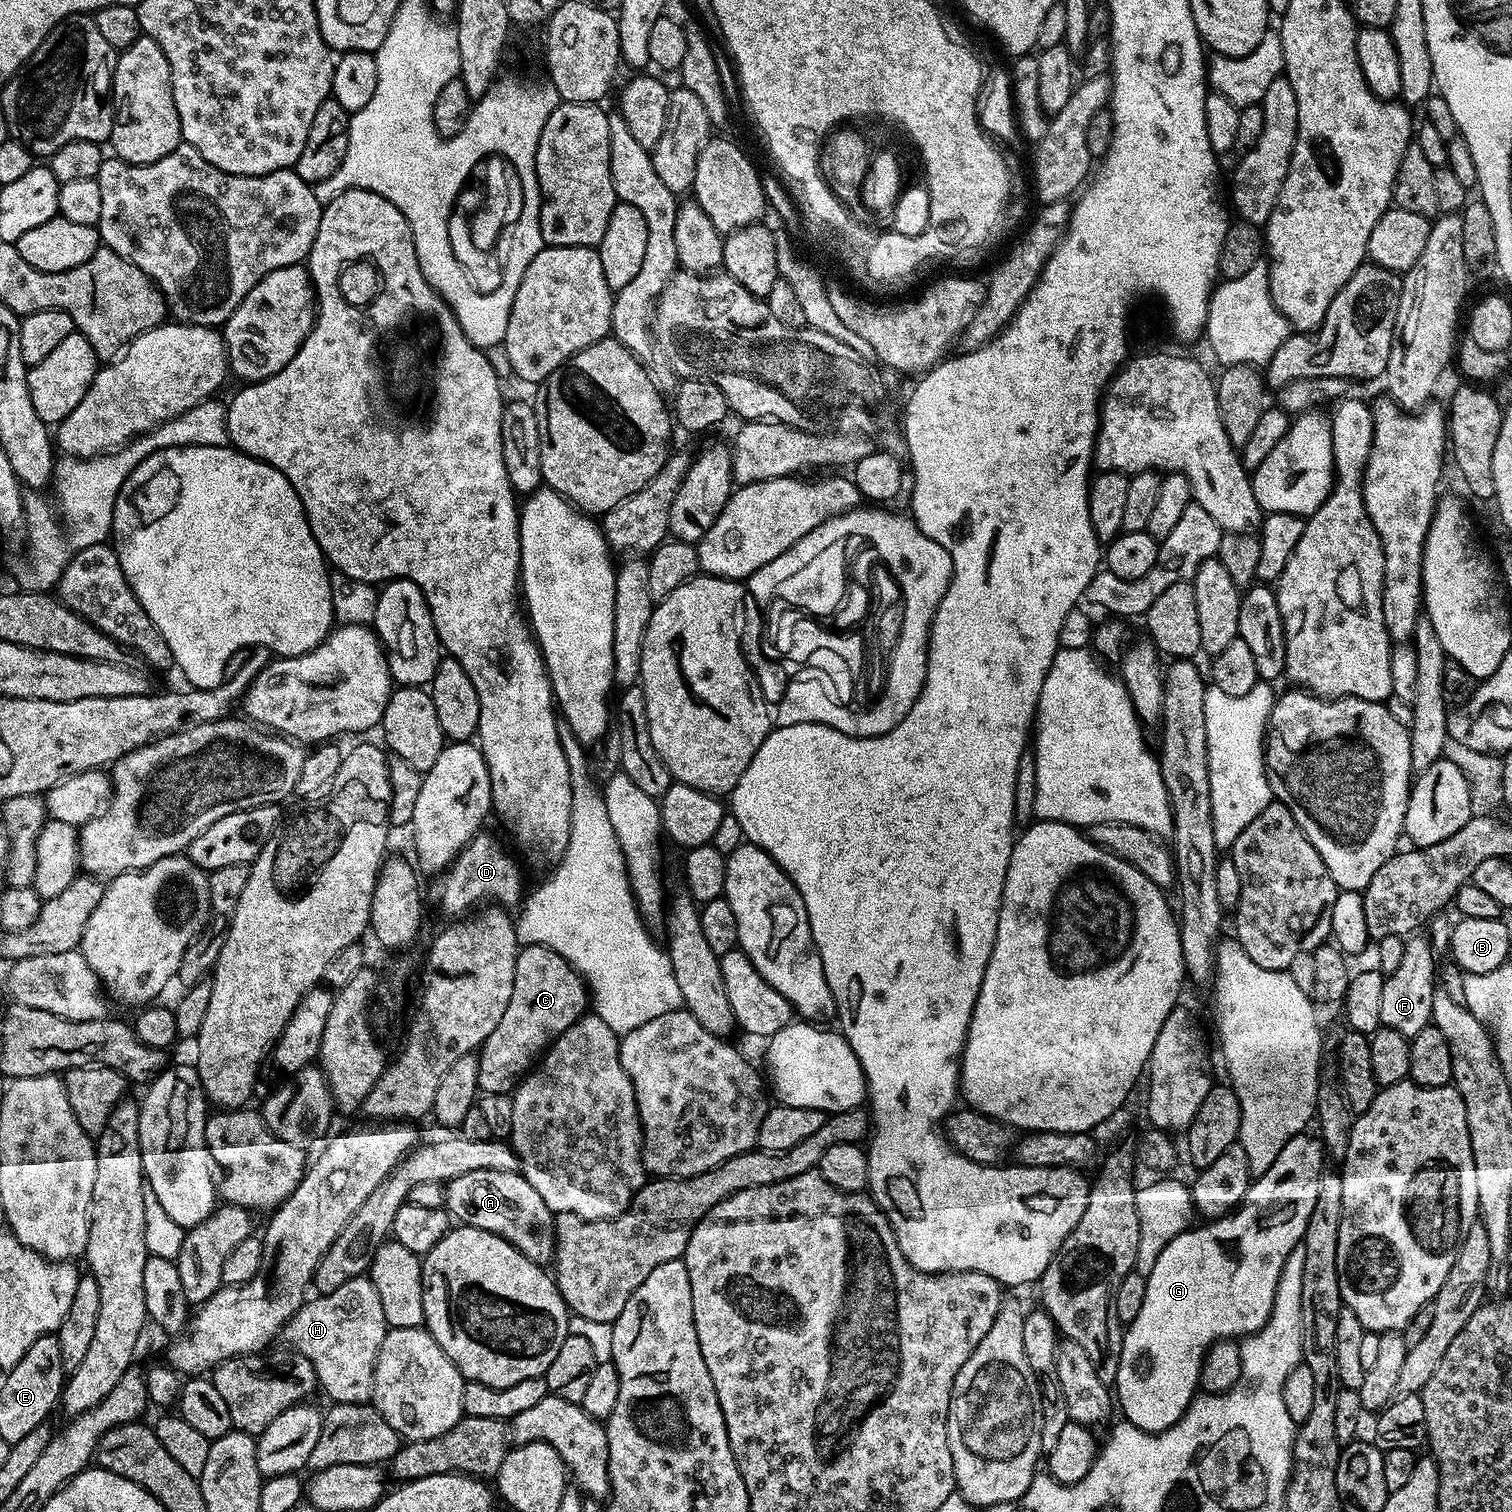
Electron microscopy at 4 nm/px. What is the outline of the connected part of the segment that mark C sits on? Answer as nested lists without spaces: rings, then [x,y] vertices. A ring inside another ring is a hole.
[[[525,944],[521,947],[516,965],[514,966],[514,991],[502,1019],[498,1026],[494,1026],[490,1038],[481,1044],[478,1049],[480,1061],[478,1062],[478,1086],[481,1093],[502,1094],[511,1093],[522,1077],[533,1067],[534,1061],[547,1049],[552,1041],[560,1037],[563,1032],[570,1030],[576,1020],[586,1015],[590,1008],[590,993],[583,976],[575,972],[554,950],[541,944]]]

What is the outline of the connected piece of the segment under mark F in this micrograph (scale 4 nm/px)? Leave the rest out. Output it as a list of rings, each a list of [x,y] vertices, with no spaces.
[[[1420,934],[1413,935],[1405,939],[1404,945],[1406,951],[1402,954],[1402,962],[1399,963],[1398,970],[1384,977],[1380,1023],[1383,1027],[1410,1038],[1418,1034],[1418,1030],[1432,1023],[1434,994],[1438,990],[1438,968],[1436,972],[1436,960],[1432,957],[1434,949],[1425,937],[1423,940]]]

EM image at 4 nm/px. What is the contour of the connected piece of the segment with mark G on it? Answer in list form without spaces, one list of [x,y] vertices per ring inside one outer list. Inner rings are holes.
[[[1301,1134],[1289,1138],[1286,1146],[1282,1146],[1282,1150],[1278,1150],[1278,1158],[1274,1158],[1270,1170],[1266,1170],[1262,1175],[1255,1177],[1252,1183],[1248,1185],[1248,1192],[1237,1208],[1232,1209],[1225,1216],[1209,1219],[1204,1222],[1201,1228],[1196,1228],[1197,1226],[1189,1227],[1187,1232],[1178,1234],[1178,1238],[1171,1240],[1162,1250],[1162,1254],[1158,1254],[1158,1262],[1154,1262],[1154,1270],[1150,1270],[1150,1274],[1146,1277],[1146,1298],[1142,1302],[1142,1310],[1138,1310],[1138,1318],[1134,1318],[1134,1322],[1130,1322],[1123,1329],[1122,1354],[1118,1362],[1118,1374],[1114,1385],[1114,1400],[1119,1410],[1121,1408],[1124,1411],[1123,1419],[1127,1423],[1138,1426],[1138,1430],[1161,1432],[1179,1422],[1190,1402],[1196,1399],[1198,1395],[1204,1354],[1211,1344],[1217,1344],[1220,1340],[1239,1341],[1245,1336],[1254,1335],[1255,1332],[1266,1326],[1266,1322],[1270,1318],[1270,1310],[1274,1304],[1274,1294],[1278,1288],[1278,1278],[1282,1274],[1282,1266],[1289,1254],[1296,1248],[1301,1247],[1306,1234],[1306,1222],[1314,1211],[1314,1202],[1318,1202],[1318,1178],[1326,1168],[1326,1164],[1324,1164],[1326,1153],[1323,1143],[1315,1135],[1312,1135],[1313,1137],[1308,1135]]]

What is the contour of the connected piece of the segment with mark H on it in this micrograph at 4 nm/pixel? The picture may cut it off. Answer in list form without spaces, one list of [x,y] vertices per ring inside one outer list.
[[[367,1275],[359,1276],[354,1278],[350,1282],[342,1282],[342,1286],[338,1286],[338,1290],[333,1292],[326,1292],[315,1297],[317,1300],[312,1300],[313,1298],[305,1299],[305,1302],[301,1308],[296,1311],[296,1313],[288,1319],[288,1323],[285,1324],[283,1328],[283,1335],[286,1337],[288,1335],[288,1340],[295,1351],[300,1352],[306,1359],[310,1362],[310,1366],[314,1366],[316,1371],[316,1379],[318,1381],[319,1387],[324,1388],[324,1392],[329,1396],[329,1401],[338,1404],[367,1404],[372,1399],[372,1378],[374,1376],[374,1366],[376,1365],[376,1359],[378,1358],[378,1350],[382,1346],[382,1338],[388,1333],[389,1326],[386,1322],[386,1318],[382,1314],[382,1302],[378,1299],[378,1292],[374,1290],[371,1279]]]

